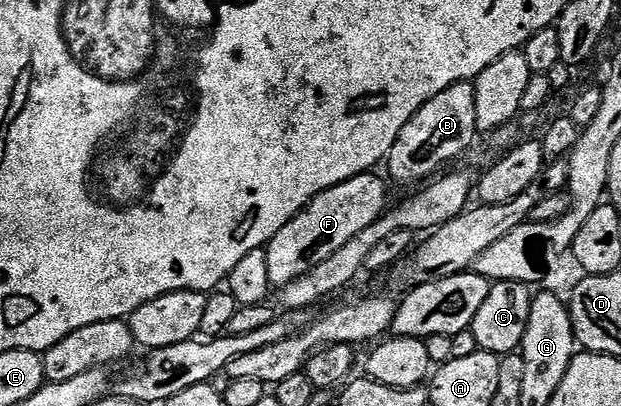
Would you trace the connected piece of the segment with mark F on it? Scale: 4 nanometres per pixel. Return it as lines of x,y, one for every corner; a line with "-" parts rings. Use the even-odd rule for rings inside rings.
370,172
357,174
343,184
335,184
335,188
327,188
319,196
315,196
315,200
308,202
290,222
283,224
283,228
279,228
277,235
270,240
268,246
264,247
267,252
267,269
274,288
291,284
291,280
299,280
299,276
303,276
303,272
311,272
311,268
315,268
315,264
323,264
323,260
327,260
327,256
339,252
339,248
343,248
343,244
347,244
347,240
351,240
356,234
363,232
363,228
367,228
367,224
375,224
375,220
381,218
387,209
385,201
389,198
389,190
385,187
386,179
382,178
377,175
377,172

